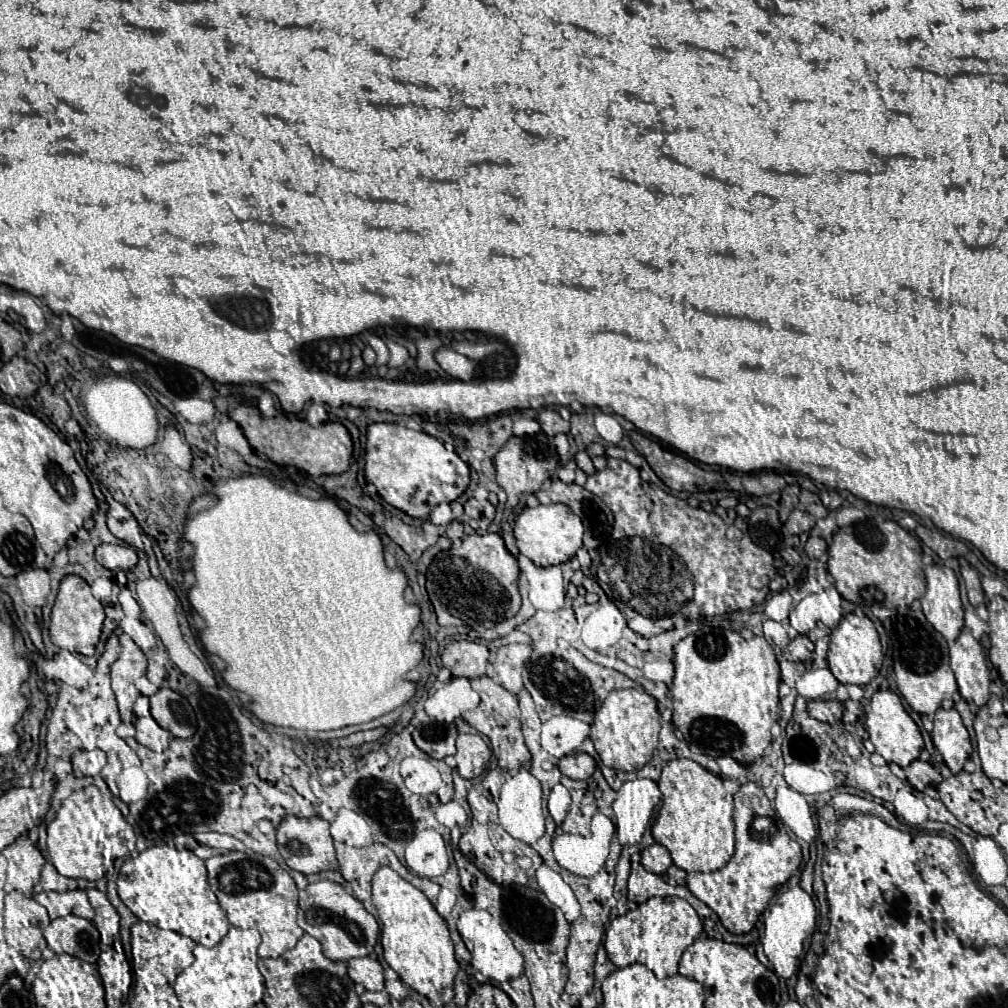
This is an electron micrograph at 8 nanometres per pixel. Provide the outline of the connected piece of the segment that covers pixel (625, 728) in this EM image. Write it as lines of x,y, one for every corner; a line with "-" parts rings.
639,689
611,691
603,701
601,709
595,713
591,725
591,741
603,761
603,765
627,773
637,773
647,765
657,749
657,735
661,729
661,715
657,711
657,701

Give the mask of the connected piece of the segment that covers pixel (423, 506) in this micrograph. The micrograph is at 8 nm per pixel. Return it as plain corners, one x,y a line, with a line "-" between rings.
371,423
367,427
365,477
389,505
415,519
429,519
439,503
459,499
471,481
469,465
455,451
449,451
441,441
423,431
411,431
395,423

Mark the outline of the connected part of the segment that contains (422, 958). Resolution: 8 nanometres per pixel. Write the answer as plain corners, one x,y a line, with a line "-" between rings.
381,867
373,877
373,905
383,923
381,943
383,957
399,979
427,997
433,1005
443,1007
453,1001
453,981
459,971
453,941
445,919
433,909
431,901
411,883
401,879
389,867

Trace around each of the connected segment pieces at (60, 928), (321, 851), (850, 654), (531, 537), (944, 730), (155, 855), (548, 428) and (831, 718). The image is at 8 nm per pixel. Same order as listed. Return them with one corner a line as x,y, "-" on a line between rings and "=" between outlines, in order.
67,915
51,921
45,929
45,939
51,951
69,953
81,961
95,963
99,959
99,931
87,919
=
293,815
285,817
285,821
277,829
277,845
279,845
279,851
285,859
285,863
293,871
299,871
303,875
339,869
339,863
335,859
333,839
329,833
329,823
321,817
313,817
313,819
297,819
=
863,613
845,615
831,633
827,663
839,683
843,683
843,685
853,683
853,685
861,685
861,687
867,685
879,673
879,667
883,663
879,633
877,633
873,621
869,617
865,617
=
539,505
535,509
525,507
515,521
515,539
519,553
529,557
537,567
561,565
575,557
577,549
583,547
583,523
581,519
565,505
=
939,709
935,713
931,737
933,737
935,749
943,755
945,765
953,773
963,771
963,765
971,755
971,741
969,741
969,733
955,709
949,709
949,711
=
157,845
141,851
135,859
127,859
123,863
117,889
121,901
139,921
175,931
205,947
215,947
229,931
225,911
209,887
205,861
189,849
177,851
171,845
=
543,409
537,417
541,429
545,431
545,435
549,435
549,439
553,439
557,433
569,433
569,421
561,419
561,415
553,409
=
809,701
807,703
807,713
823,723
835,725
843,717
843,703
841,701

